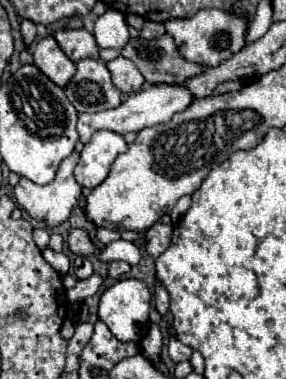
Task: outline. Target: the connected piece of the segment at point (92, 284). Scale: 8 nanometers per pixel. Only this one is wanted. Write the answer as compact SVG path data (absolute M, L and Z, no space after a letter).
M93 273L93 275L87 277L87 279L79 279L77 285L67 291L69 303L75 303L75 301L81 301L81 299L87 299L87 297L95 295L95 291L101 287L103 279L105 279L105 277L103 277L103 275L97 275L97 273Z

